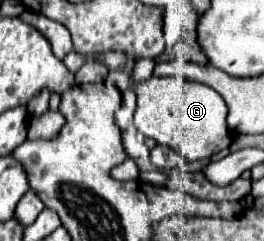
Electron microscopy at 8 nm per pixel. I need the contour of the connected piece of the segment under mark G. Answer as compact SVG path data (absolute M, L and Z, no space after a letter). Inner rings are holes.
M150 76L148 80L138 82L134 92L138 98L134 126L158 144L174 148L188 162L206 160L230 146L232 138L226 124L226 102L212 88L174 76Z

